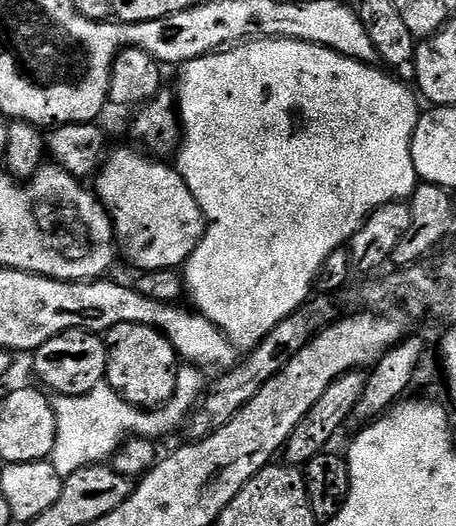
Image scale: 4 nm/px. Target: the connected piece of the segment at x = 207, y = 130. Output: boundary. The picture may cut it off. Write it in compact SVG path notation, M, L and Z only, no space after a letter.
M247 40L211 56L201 56L181 65L176 87L176 105L180 121L180 143L176 148L176 167L188 190L196 198L206 220L206 233L184 265L184 292L198 312L234 343L235 349L251 350L289 315L310 300L315 291L314 279L328 254L349 245L356 230L380 206L405 201L420 181L412 162L412 134L420 115L419 97L409 92L403 81L387 74L381 67L361 64L341 56L331 48L299 40Z

